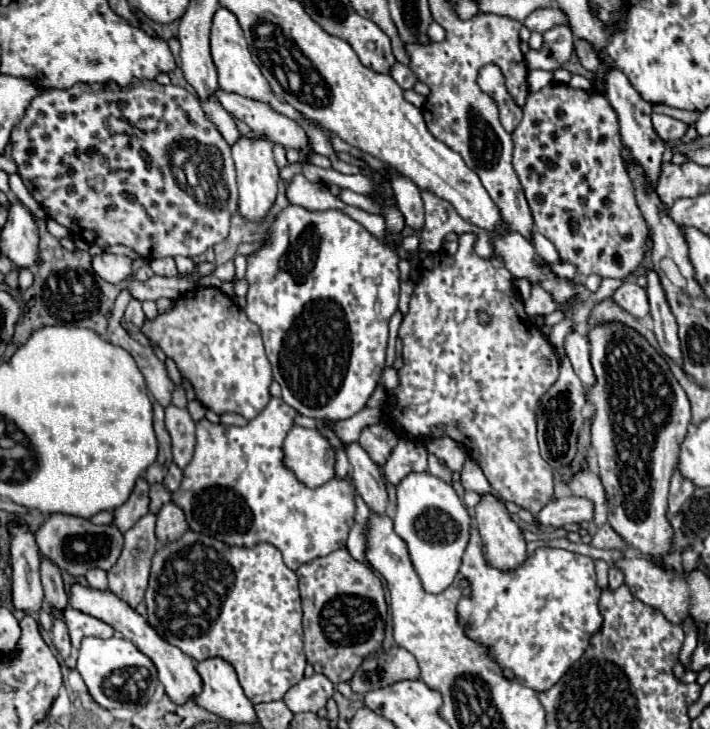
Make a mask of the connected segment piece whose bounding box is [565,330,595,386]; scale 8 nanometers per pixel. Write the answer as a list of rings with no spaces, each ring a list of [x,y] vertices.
[[[577,330],[569,332],[565,336],[565,352],[573,364],[575,374],[581,378],[581,382],[585,386],[591,386],[595,382],[593,378],[593,368],[589,362],[589,342],[583,334],[579,334]]]

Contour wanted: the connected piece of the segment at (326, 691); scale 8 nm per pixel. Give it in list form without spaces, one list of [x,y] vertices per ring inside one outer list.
[[[313,674],[293,684],[287,690],[283,702],[291,712],[317,712],[333,696],[333,690],[335,686],[333,682],[329,682],[329,678],[325,678],[323,674]]]

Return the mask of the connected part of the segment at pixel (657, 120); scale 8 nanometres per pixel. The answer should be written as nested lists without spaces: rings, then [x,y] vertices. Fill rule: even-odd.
[[[653,114],[651,120],[653,120],[655,132],[657,132],[666,143],[666,150],[663,154],[662,162],[669,162],[674,154],[670,147],[676,146],[677,142],[680,142],[681,138],[683,138],[683,134],[685,134],[685,130],[687,130],[687,124],[675,120],[675,118],[663,116],[663,114]]]

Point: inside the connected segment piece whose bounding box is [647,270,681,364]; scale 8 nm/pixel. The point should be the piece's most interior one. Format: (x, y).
(665, 329)

